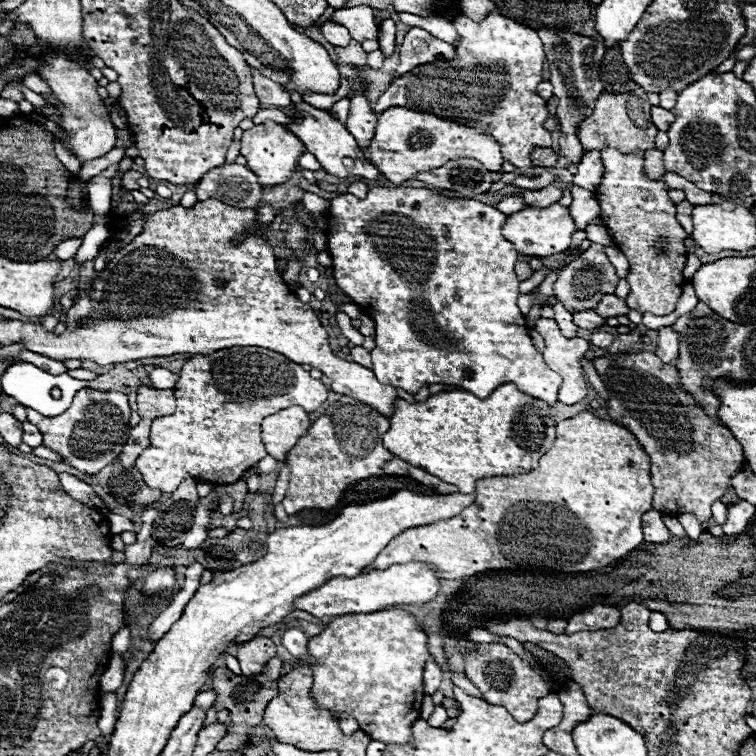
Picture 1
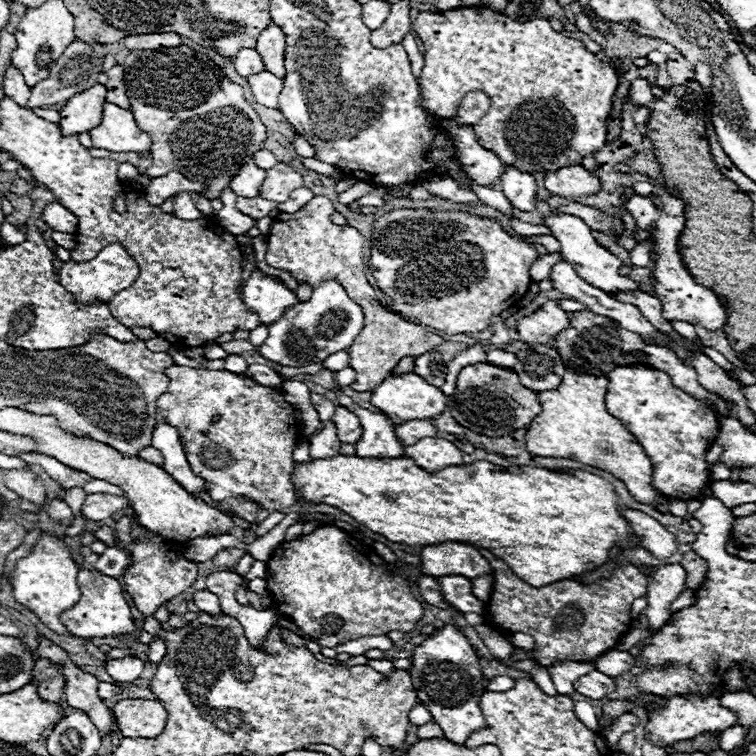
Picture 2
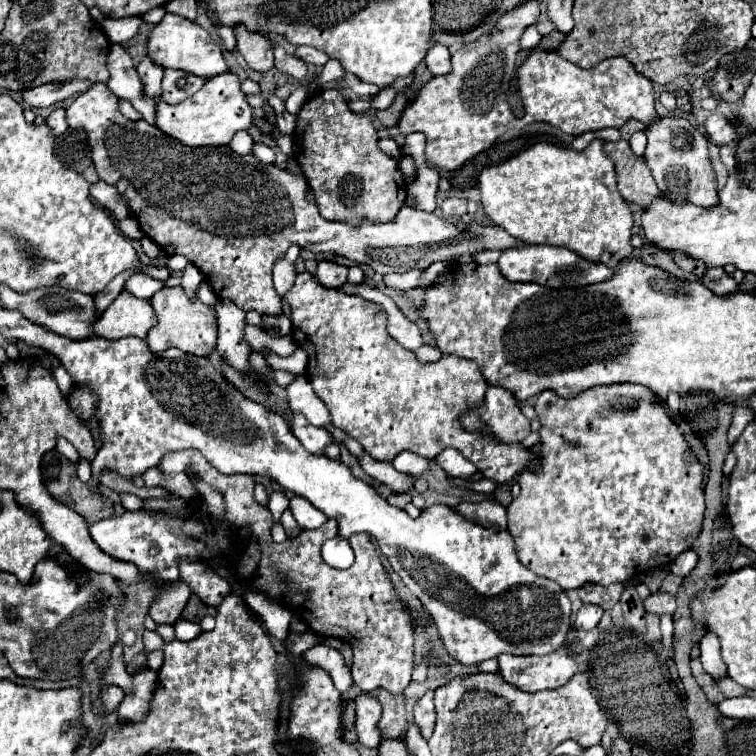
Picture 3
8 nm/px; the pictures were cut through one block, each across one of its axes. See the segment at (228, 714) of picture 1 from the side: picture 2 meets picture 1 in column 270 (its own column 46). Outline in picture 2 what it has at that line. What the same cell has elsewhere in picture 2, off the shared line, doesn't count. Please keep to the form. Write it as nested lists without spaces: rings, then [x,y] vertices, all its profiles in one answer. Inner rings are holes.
[[[46,658],[38,660],[34,666],[34,678],[38,684],[38,694],[44,700],[52,700],[52,702],[60,702],[60,698],[64,696],[64,674],[62,668]]]

